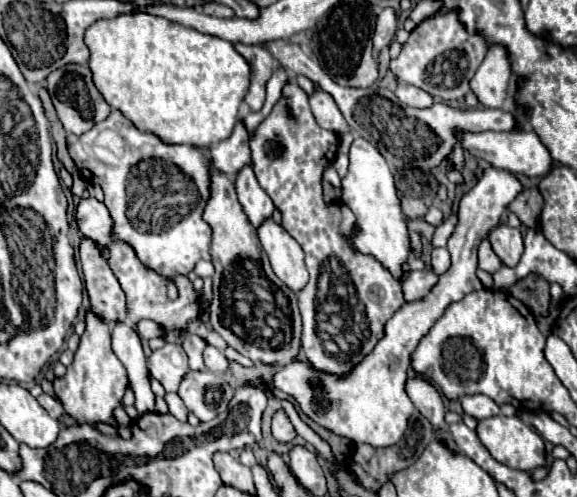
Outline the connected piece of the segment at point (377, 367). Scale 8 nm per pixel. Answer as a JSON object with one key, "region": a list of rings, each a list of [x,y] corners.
{"region":[[[487,167],[475,187],[463,195],[459,203],[459,223],[447,243],[451,253],[451,267],[445,275],[439,277],[437,287],[421,299],[421,303],[405,303],[393,319],[385,325],[385,333],[375,349],[363,357],[349,373],[333,375],[313,369],[309,361],[293,359],[281,367],[275,375],[275,385],[291,395],[299,409],[313,419],[317,425],[329,429],[335,435],[347,437],[353,443],[365,443],[371,447],[389,447],[395,445],[405,433],[407,419],[415,411],[411,399],[405,395],[405,379],[411,361],[411,353],[421,341],[421,337],[433,327],[433,323],[443,315],[445,307],[453,301],[463,299],[467,293],[481,289],[481,281],[475,275],[477,269],[477,247],[495,229],[501,213],[507,205],[523,191],[521,181],[505,169]]]}

